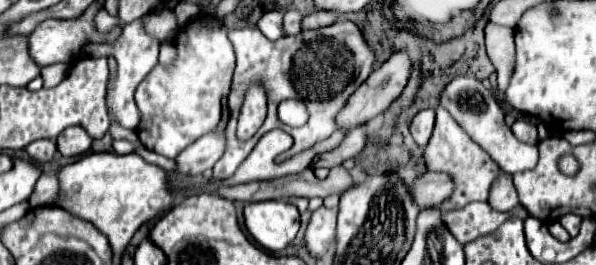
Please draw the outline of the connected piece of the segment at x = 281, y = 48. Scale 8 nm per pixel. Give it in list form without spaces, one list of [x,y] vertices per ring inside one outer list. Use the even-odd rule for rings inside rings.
[[[336,21],[334,25],[314,29],[314,31],[302,31],[294,37],[282,37],[276,41],[270,41],[262,35],[256,27],[246,29],[230,29],[228,39],[234,45],[236,51],[236,71],[234,71],[230,94],[228,95],[228,107],[230,107],[230,119],[226,127],[226,149],[220,161],[214,165],[214,179],[228,179],[234,175],[234,171],[240,167],[240,163],[250,155],[258,139],[270,131],[270,129],[282,129],[292,135],[294,145],[278,155],[278,163],[290,159],[292,155],[312,147],[316,141],[322,141],[330,137],[336,127],[336,113],[346,105],[348,97],[354,93],[354,89],[360,87],[360,83],[366,81],[366,77],[372,73],[374,53],[368,47],[368,43],[362,37],[362,31],[352,21]],[[252,83],[260,83],[268,97],[268,117],[264,125],[258,129],[258,133],[248,141],[236,139],[238,113],[244,103],[246,89]],[[284,99],[302,99],[308,103],[310,119],[304,127],[294,129],[284,125],[278,115],[276,107]]]

